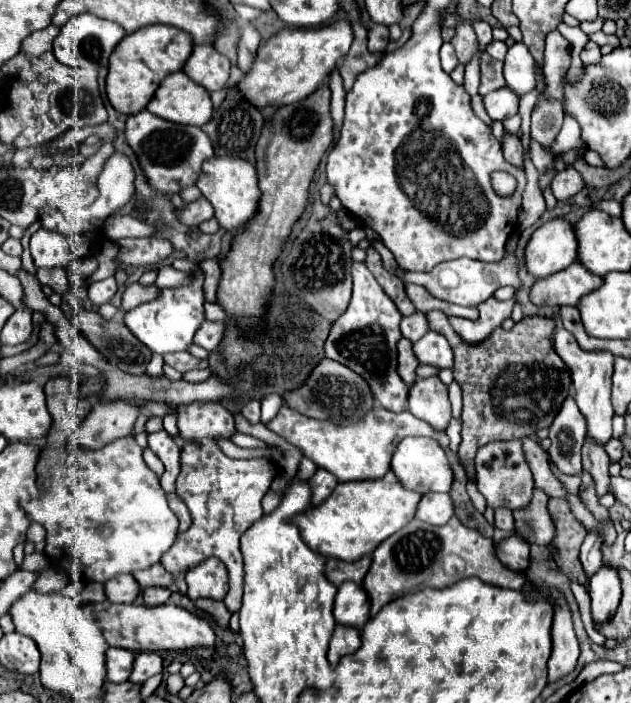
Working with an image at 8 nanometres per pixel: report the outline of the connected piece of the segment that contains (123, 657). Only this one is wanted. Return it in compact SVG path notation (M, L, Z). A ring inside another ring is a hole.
M110 649L108 651L108 681L122 683L130 677L134 665L134 651Z

